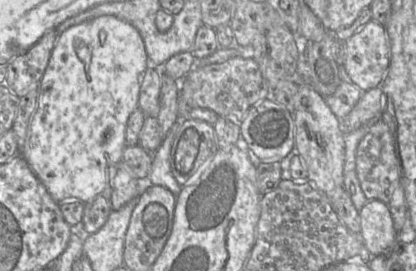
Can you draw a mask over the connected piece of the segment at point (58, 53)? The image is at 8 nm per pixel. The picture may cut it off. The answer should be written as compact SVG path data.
M115 16L90 19L67 28L59 35L39 82L37 107L20 151L59 204L66 201L86 203L109 188L109 168L122 160L126 124L130 114L138 108L141 80L148 67L149 59L139 32Z

